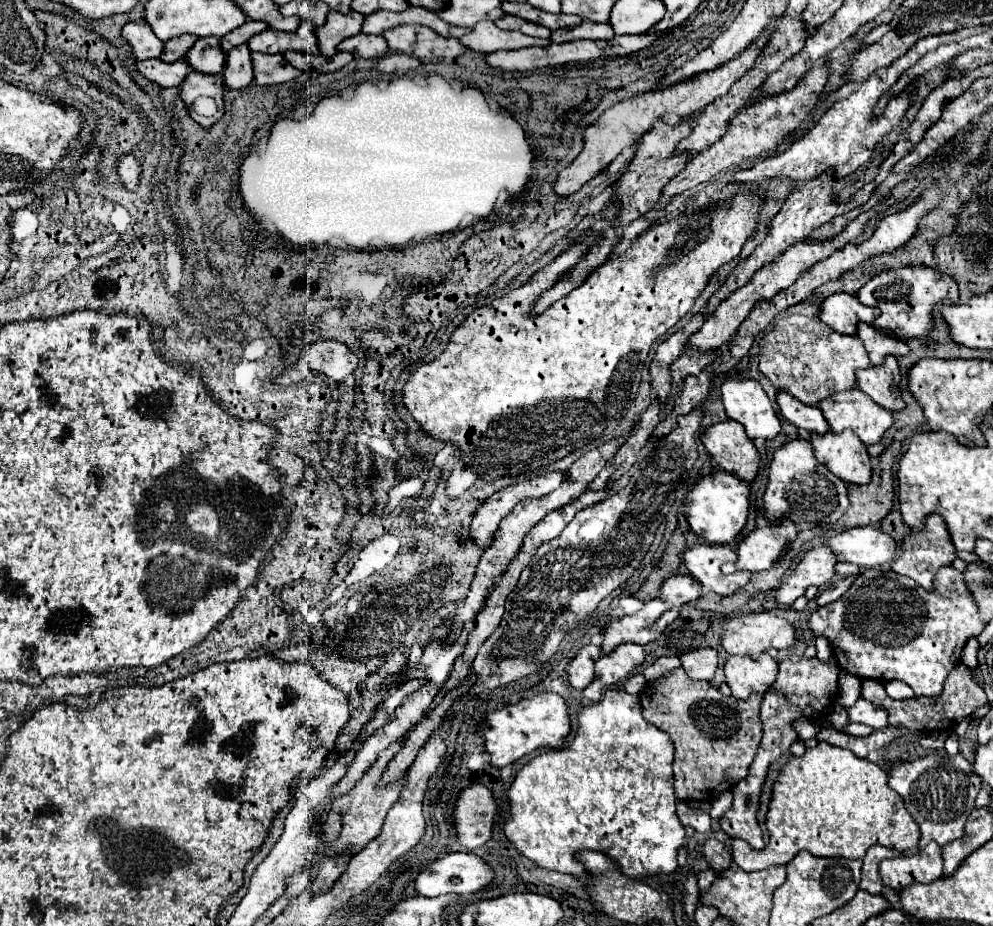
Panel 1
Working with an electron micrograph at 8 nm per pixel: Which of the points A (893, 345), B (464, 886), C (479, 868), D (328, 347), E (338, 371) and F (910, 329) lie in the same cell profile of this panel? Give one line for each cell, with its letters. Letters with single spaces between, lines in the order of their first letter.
A
B C
D E
F

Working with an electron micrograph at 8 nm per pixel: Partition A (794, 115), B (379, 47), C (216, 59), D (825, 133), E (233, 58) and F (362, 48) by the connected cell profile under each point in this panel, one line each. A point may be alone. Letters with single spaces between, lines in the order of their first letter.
A
B F
C
D
E

